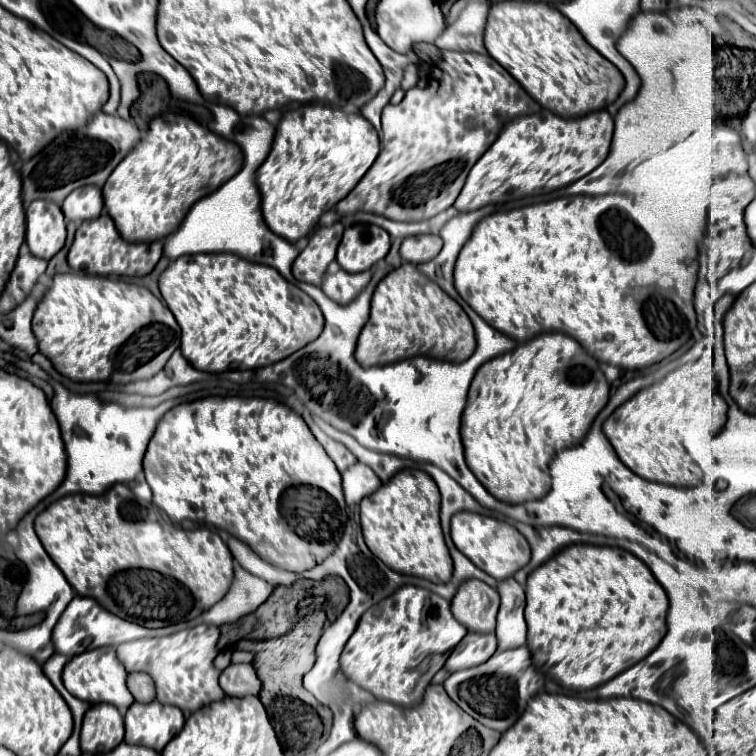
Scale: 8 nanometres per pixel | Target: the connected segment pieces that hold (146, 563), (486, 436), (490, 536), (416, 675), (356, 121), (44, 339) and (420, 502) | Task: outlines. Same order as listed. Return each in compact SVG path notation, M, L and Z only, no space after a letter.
M115 484L101 496L69 494L59 498L35 518L35 532L79 596L93 598L115 616L147 628L163 628L197 618L227 594L233 580L233 556L219 534L209 528L175 528L165 512L147 500L137 500L125 484Z
M543 332L529 342L519 344L511 352L485 362L469 388L469 400L461 416L461 442L465 460L475 478L501 502L521 504L543 498L549 476L549 462L561 448L579 444L595 416L609 400L609 382L605 380L599 362L585 354L577 340L561 332Z
M473 512L455 514L451 518L451 538L459 552L463 552L477 568L485 570L495 580L511 578L531 558L531 550L529 550L525 536L517 528L509 526L507 522L495 520L489 516L481 516L481 514L473 514Z
M401 586L393 596L379 604L379 616L375 616L375 608L369 608L363 614L363 618L357 624L357 630L343 648L341 672L357 686L371 692L377 700L385 700L397 706L415 706L423 700L425 688L445 662L439 660L439 656L453 650L465 634L465 626L461 626L453 618L451 606L445 598L417 586Z
M315 104L287 110L277 126L273 148L257 170L261 212L269 230L289 242L307 236L319 216L365 176L379 150L377 130L359 114Z
M75 271L75 274L57 274L53 278L53 286L45 292L43 300L39 302L39 306L35 310L35 316L33 316L33 332L35 332L35 338L37 338L39 352L51 360L53 368L59 374L67 376L73 382L107 382L107 380L111 380L113 384L129 384L129 382L147 380L147 378L155 376L159 370L163 370L163 366L167 364L167 360L171 358L171 354L179 348L179 338L181 338L179 324L173 318L173 314L169 312L169 308L159 298L155 298L147 288L125 282L118 277L88 275L83 274L81 271Z
M401 470L375 494L361 500L365 544L391 570L445 584L453 574L453 560L439 524L439 490L433 478L419 470Z

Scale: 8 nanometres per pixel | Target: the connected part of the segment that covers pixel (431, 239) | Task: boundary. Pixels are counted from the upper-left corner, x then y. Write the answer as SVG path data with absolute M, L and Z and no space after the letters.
M421 234L421 236L409 236L401 242L399 254L403 260L411 264L423 264L437 256L441 248L441 238L433 234Z

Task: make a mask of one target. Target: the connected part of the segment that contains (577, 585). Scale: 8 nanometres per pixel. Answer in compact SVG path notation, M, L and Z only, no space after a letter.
M571 544L571 546L563 548L561 552L557 552L551 560L541 564L539 568L535 568L527 578L527 606L525 606L527 648L531 648L531 660L535 664L535 670L543 672L545 676L553 678L555 682L559 682L565 688L573 688L573 690L597 688L597 686L609 682L613 676L617 676L617 674L625 672L627 668L635 666L637 662L641 662L645 656L649 656L657 648L657 644L663 640L663 636L667 632L667 624L665 624L667 608L669 608L669 600L667 600L667 594L665 594L663 586L655 580L651 570L637 556L631 556L631 552L621 550L621 548L591 546L591 544Z

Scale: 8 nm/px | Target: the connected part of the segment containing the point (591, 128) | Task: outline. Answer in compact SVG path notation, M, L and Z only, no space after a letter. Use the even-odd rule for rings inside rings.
M549 110L511 120L495 144L471 168L459 198L453 208L469 212L487 206L519 200L535 193L541 187L554 191L583 178L597 168L609 154L613 136L613 118L607 110L591 112L583 118L565 120ZM583 170L583 174L577 174Z

